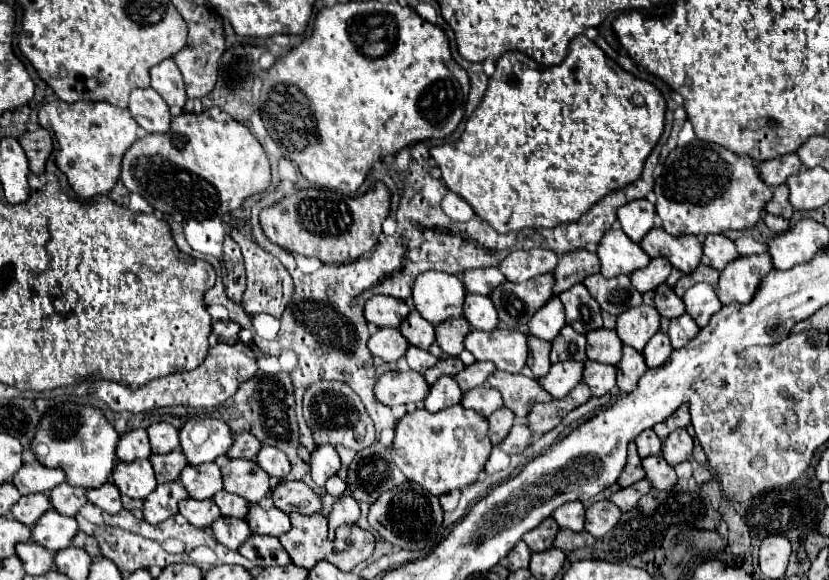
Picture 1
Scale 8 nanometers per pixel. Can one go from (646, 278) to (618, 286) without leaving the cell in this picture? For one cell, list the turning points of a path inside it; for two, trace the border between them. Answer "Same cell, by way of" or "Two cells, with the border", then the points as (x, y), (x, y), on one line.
Two cells, with the border (630, 276), (633, 287), (637, 289), (639, 293), (642, 294)

